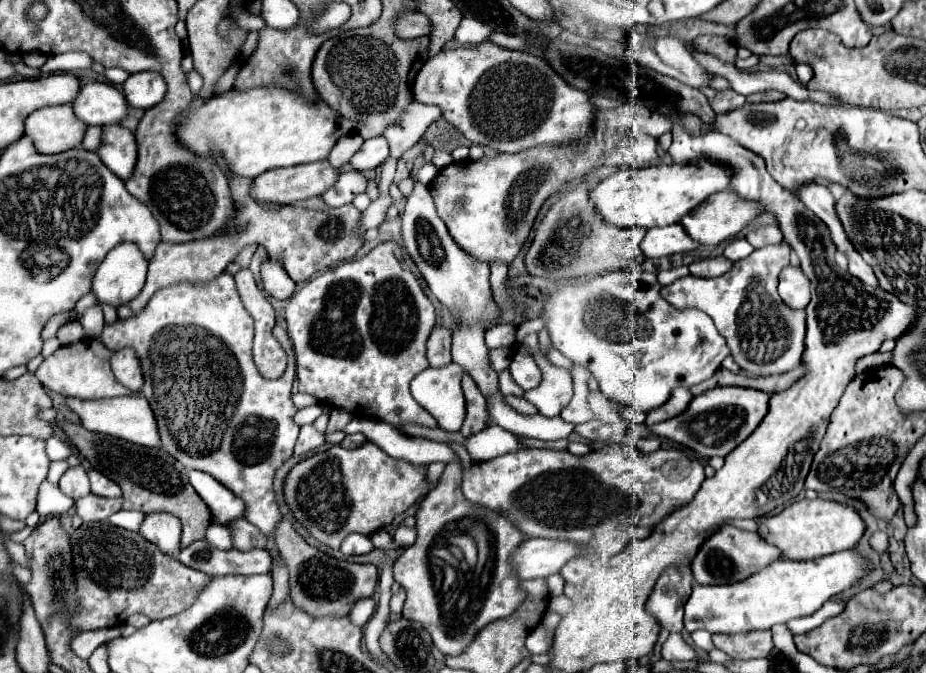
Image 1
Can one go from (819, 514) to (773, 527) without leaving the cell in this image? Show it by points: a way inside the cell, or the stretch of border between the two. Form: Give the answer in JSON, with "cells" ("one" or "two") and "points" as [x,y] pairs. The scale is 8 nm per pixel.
{"cells":"one","points":[[799,524]]}

